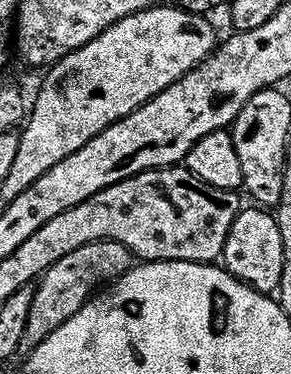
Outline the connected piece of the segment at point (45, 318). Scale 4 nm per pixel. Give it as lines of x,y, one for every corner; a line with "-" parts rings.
110,241
90,243
57,261
45,272
41,282
37,285
40,285
37,291
30,296
26,338
38,341
50,335
69,316
76,315
87,303
87,300
92,298
96,289
102,288
108,281
124,275
126,271
131,270
132,266
133,256
129,248

